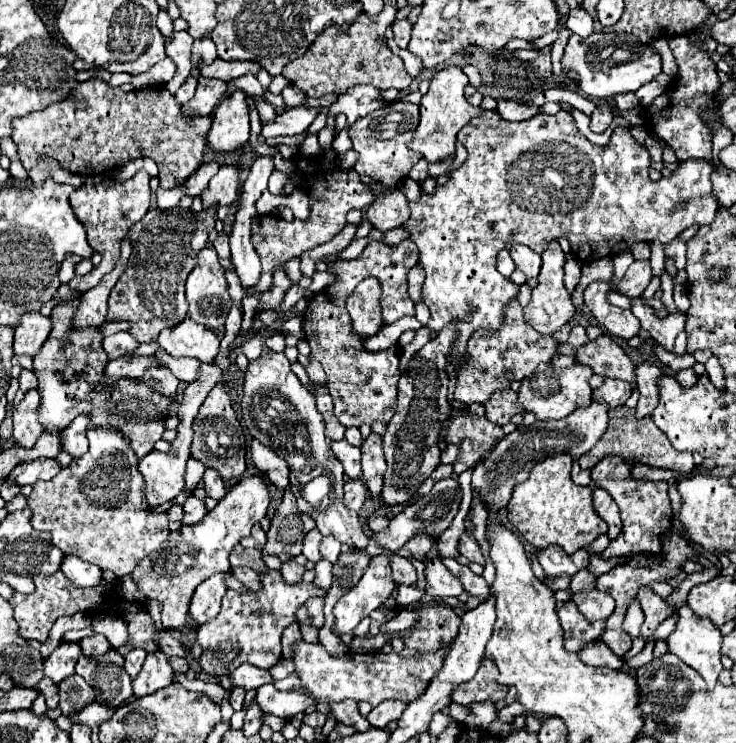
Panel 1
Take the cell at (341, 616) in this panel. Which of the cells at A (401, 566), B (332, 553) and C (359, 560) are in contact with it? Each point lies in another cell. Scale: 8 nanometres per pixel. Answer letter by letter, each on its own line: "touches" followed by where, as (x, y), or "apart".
A: touches (390, 569)
B: apart
C: touches (353, 587)

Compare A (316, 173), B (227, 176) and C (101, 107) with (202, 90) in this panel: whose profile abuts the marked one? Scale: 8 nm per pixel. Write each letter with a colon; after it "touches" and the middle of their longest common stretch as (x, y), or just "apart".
A: apart
B: apart
C: touches (193, 115)

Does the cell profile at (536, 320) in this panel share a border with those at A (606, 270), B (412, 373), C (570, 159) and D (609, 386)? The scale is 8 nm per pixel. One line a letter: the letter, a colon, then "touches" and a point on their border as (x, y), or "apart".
A: touches (573, 302)
B: apart
C: touches (547, 245)
D: apart

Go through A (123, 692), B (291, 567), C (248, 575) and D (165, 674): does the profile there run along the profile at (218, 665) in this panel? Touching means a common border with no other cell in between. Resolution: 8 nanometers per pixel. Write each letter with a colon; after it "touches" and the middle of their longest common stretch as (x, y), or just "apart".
A: apart
B: touches (287, 581)
C: touches (255, 589)
D: apart

